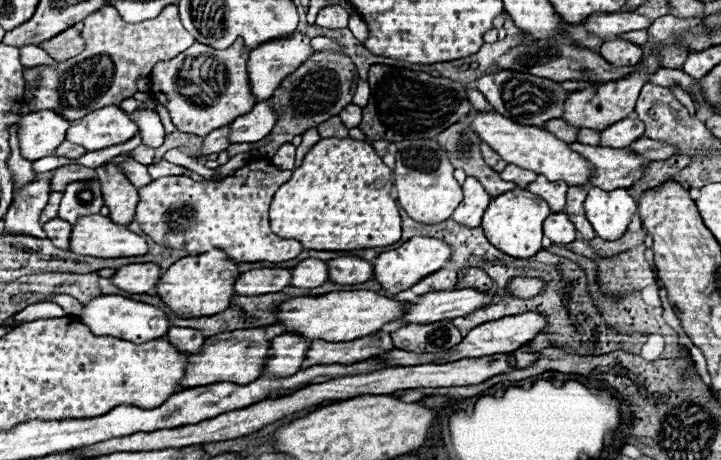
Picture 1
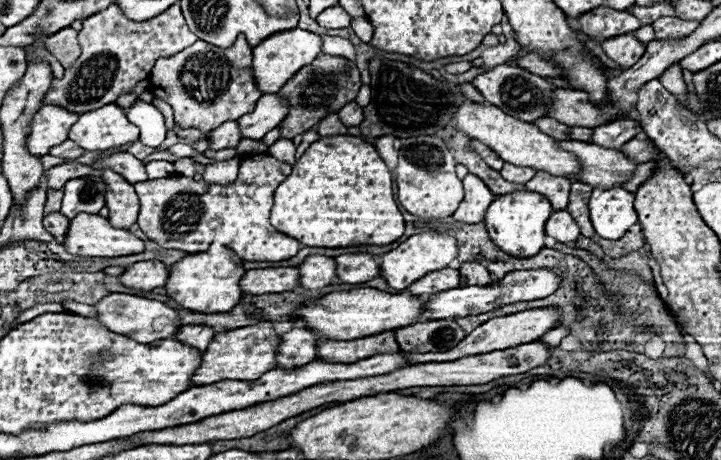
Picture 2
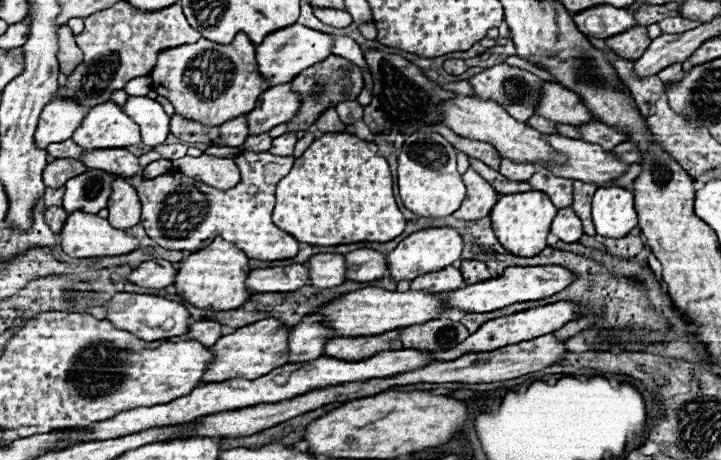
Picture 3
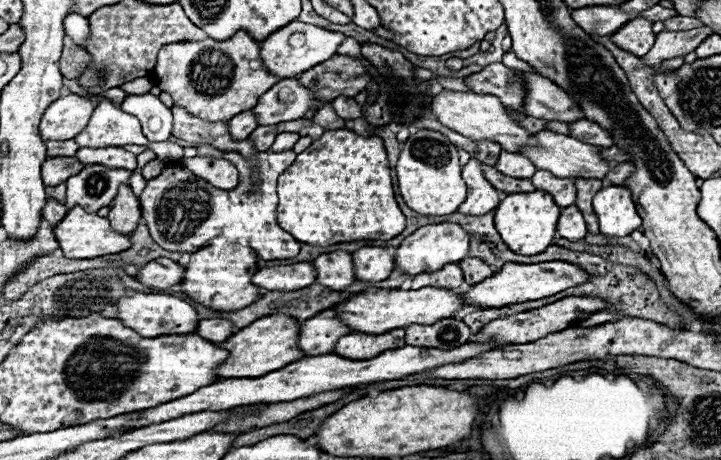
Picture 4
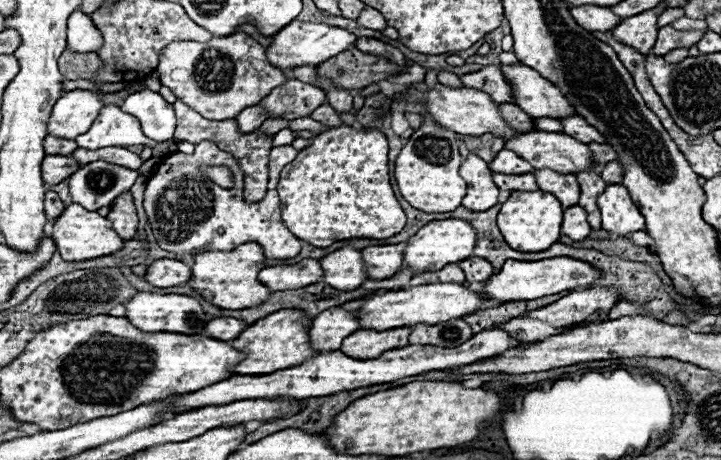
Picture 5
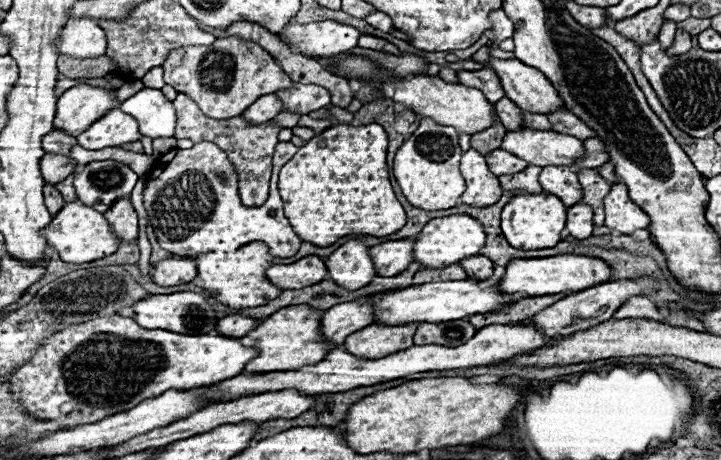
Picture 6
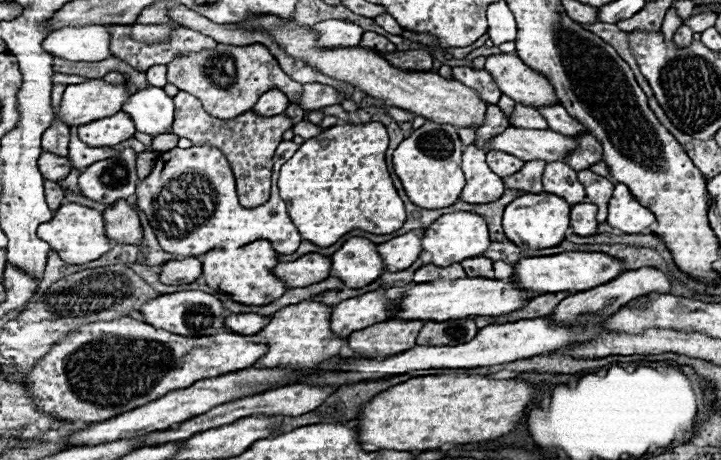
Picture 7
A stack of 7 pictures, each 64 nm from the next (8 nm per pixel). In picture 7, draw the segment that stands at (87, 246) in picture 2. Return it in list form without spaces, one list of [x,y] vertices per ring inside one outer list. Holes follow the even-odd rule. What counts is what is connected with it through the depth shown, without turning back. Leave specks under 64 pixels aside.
[[[62,204],[50,222],[44,222],[38,226],[38,236],[42,240],[46,240],[52,250],[58,252],[58,256],[66,262],[66,264],[88,264],[92,260],[98,260],[100,256],[104,256],[110,248],[112,242],[106,238],[104,234],[104,218],[102,212],[88,208],[88,206],[80,206],[80,204]]]

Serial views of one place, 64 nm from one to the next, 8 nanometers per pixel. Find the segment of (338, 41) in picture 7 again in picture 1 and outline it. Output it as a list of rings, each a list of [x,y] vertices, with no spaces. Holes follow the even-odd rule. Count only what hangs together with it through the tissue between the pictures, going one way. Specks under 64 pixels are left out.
[[[294,32],[292,36],[286,38],[276,38],[270,42],[260,44],[258,48],[250,50],[250,60],[248,60],[248,74],[250,74],[250,84],[252,90],[256,94],[256,100],[266,100],[274,94],[274,90],[280,86],[280,82],[284,80],[284,76],[292,74],[302,62],[306,62],[314,50],[310,46],[312,38],[302,34],[302,32]]]

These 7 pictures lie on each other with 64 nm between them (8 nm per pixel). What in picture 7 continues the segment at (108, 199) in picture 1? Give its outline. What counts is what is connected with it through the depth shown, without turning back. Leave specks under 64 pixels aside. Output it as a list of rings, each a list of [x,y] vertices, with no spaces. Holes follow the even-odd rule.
[[[120,200],[104,210],[106,236],[116,244],[136,244],[142,240],[142,226],[136,210],[128,202]]]

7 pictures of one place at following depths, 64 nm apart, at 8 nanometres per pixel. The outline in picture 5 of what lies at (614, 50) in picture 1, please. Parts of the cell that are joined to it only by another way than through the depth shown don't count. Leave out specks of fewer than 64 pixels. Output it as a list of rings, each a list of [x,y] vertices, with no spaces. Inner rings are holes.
[[[660,2],[656,8],[646,10],[642,14],[636,14],[632,18],[624,18],[614,30],[612,34],[616,36],[616,40],[620,40],[622,44],[628,44],[632,48],[636,48],[638,52],[646,54],[654,42],[656,42],[656,34],[658,34],[658,16],[660,12],[666,8],[664,2]]]

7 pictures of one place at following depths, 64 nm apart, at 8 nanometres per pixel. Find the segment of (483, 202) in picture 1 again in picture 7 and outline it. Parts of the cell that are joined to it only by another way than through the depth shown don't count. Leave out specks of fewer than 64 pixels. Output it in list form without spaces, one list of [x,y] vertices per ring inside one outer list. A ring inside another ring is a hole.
[[[466,146],[462,154],[462,170],[466,174],[466,186],[460,194],[460,200],[472,204],[492,202],[502,196],[504,182],[486,166],[486,152],[478,146]]]

